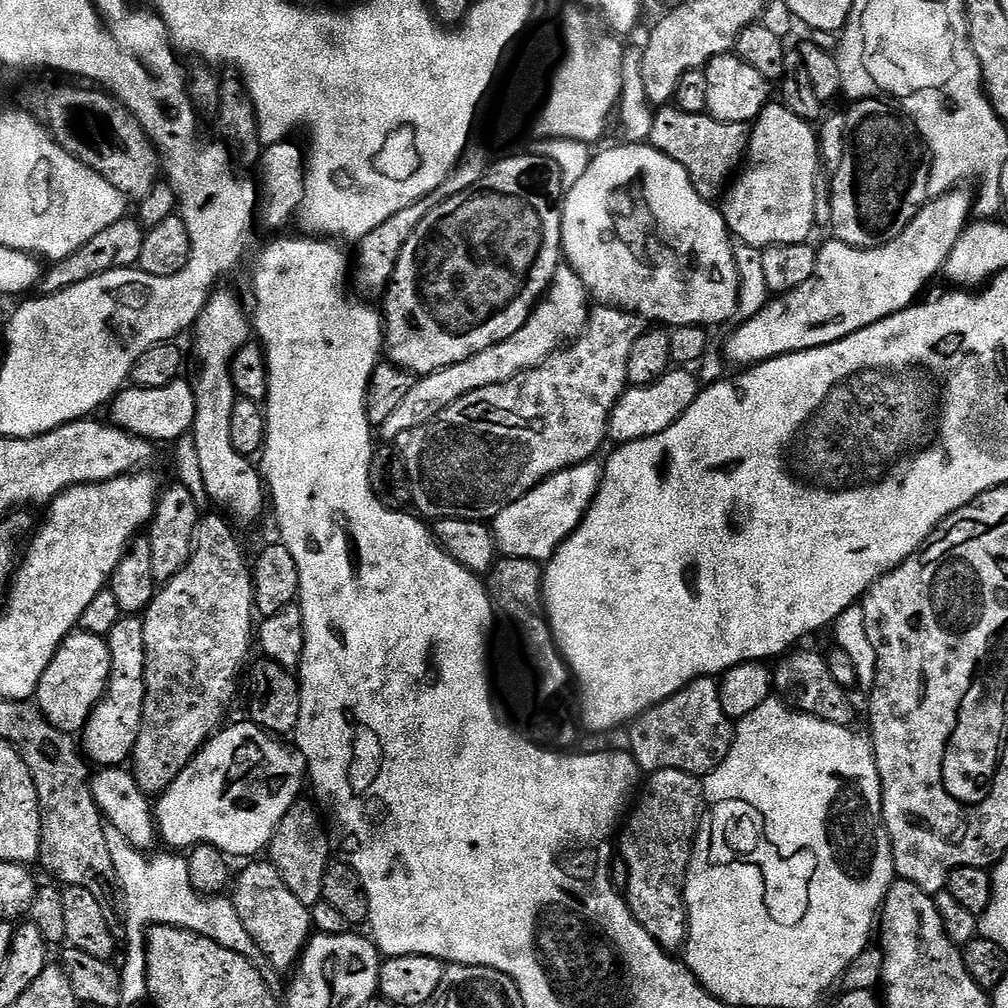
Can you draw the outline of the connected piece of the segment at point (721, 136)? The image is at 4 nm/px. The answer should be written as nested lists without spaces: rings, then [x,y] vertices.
[[[672,106],[661,107],[657,111],[661,112],[653,118],[650,143],[659,152],[678,162],[682,170],[686,170],[694,190],[698,190],[704,200],[715,201],[725,191],[730,177],[737,171],[736,163],[745,159],[749,129],[743,124],[715,120],[707,114],[699,116],[696,112],[683,112],[680,108],[668,107]]]

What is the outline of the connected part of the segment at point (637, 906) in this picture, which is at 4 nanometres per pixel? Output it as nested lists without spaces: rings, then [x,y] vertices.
[[[658,770],[651,773],[647,777],[648,780],[644,784],[644,789],[639,792],[635,797],[636,805],[631,808],[627,813],[628,821],[623,821],[622,827],[618,832],[618,841],[620,840],[620,850],[618,850],[618,856],[625,860],[626,868],[629,871],[629,884],[626,889],[626,899],[628,902],[628,909],[634,914],[634,918],[642,927],[646,930],[646,934],[650,934],[650,938],[657,940],[659,944],[664,948],[665,952],[672,954],[677,950],[683,949],[684,941],[688,938],[688,908],[684,905],[684,879],[688,877],[688,863],[692,861],[692,845],[696,843],[696,829],[698,827],[698,821],[702,815],[702,784],[697,777],[691,776],[689,772],[683,772],[682,770]]]

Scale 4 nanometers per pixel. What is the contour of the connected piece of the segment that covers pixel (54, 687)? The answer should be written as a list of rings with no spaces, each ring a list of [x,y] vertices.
[[[74,630],[60,643],[50,666],[46,666],[46,674],[42,674],[36,687],[35,707],[60,732],[79,733],[108,691],[111,669],[107,639],[83,630]]]

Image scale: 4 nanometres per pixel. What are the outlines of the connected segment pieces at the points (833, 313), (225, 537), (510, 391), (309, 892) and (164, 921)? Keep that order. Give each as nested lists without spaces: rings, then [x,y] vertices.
[[[957,186],[949,192],[939,193],[935,198],[929,199],[919,214],[906,226],[906,230],[902,230],[893,240],[888,240],[877,248],[851,248],[840,240],[829,238],[824,245],[819,245],[816,269],[812,277],[802,282],[802,286],[783,293],[779,298],[769,299],[760,312],[747,317],[743,321],[744,325],[725,342],[723,355],[728,355],[736,364],[744,364],[740,366],[761,364],[764,360],[774,359],[775,356],[805,352],[811,348],[833,344],[908,307],[936,275],[941,275],[950,250],[954,250],[958,238],[970,223],[968,196],[964,190],[963,187]]]
[[[201,515],[198,526],[194,530],[192,539],[192,549],[188,561],[176,574],[163,581],[162,587],[157,591],[156,597],[150,602],[150,606],[143,612],[144,637],[146,638],[146,670],[144,671],[144,709],[142,710],[142,722],[140,723],[140,733],[138,742],[134,746],[130,757],[130,771],[132,777],[138,782],[142,791],[149,794],[159,794],[164,789],[169,788],[178,778],[180,771],[192,763],[192,757],[208,743],[210,737],[221,727],[220,719],[224,716],[224,711],[228,708],[228,703],[232,700],[232,695],[236,692],[236,671],[244,664],[244,659],[248,656],[248,647],[253,647],[254,640],[254,601],[252,599],[252,569],[250,560],[244,557],[244,552],[240,549],[240,540],[232,533],[233,525],[229,523],[223,515],[216,516]]]
[[[593,307],[583,332],[567,346],[553,352],[538,367],[520,373],[505,384],[491,384],[467,392],[461,400],[439,412],[429,424],[401,433],[394,444],[408,471],[415,511],[421,517],[484,522],[555,472],[582,461],[591,461],[608,436],[608,415],[624,389],[629,387],[630,350],[645,331],[643,316],[635,316],[623,308]]]
[[[304,803],[293,804],[291,810],[276,827],[276,833],[272,835],[270,845],[270,853],[272,852],[270,863],[276,867],[278,874],[282,874],[282,882],[290,886],[294,898],[298,898],[298,902],[311,906],[318,903],[324,895],[322,878],[330,863],[330,857],[328,857],[330,836],[322,823],[321,813],[315,807],[312,809],[310,805]]]
[[[105,823],[106,846],[110,850],[110,862],[114,862],[114,874],[119,895],[124,895],[124,916],[128,921],[124,928],[128,931],[128,944],[136,956],[143,957],[146,952],[146,930],[153,926],[184,928],[188,932],[197,932],[199,936],[218,942],[226,950],[234,950],[242,954],[251,965],[262,975],[271,994],[277,999],[283,999],[286,986],[282,982],[279,971],[272,967],[264,951],[254,942],[254,938],[246,931],[238,910],[232,905],[227,895],[217,894],[206,896],[194,890],[190,882],[188,861],[183,855],[152,856],[147,851],[135,848],[126,838],[122,838],[119,830]]]

